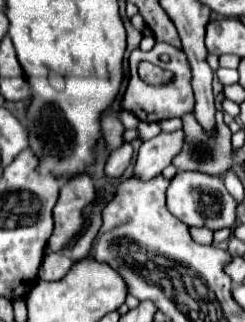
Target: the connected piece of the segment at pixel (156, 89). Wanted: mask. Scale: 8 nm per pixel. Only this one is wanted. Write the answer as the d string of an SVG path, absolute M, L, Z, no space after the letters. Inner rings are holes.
M156 43L154 49L148 51L148 53L144 53L140 49L134 49L132 55L130 55L130 81L128 81L128 87L126 87L122 107L126 111L132 111L140 121L162 121L162 119L170 119L170 117L182 117L182 115L194 111L194 93L192 93L190 81L192 81L192 71L190 71L190 63L188 63L182 49L176 49L170 43ZM162 53L170 55L170 63L162 63L158 59ZM140 61L150 61L154 65L160 65L162 69L172 73L172 79L168 83L164 83L164 85L144 83L136 73Z

